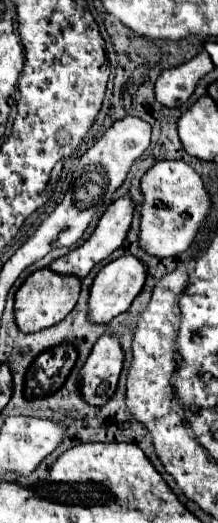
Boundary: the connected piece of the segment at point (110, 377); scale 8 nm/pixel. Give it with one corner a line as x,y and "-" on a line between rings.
105,332
93,346
79,374
81,394
89,404
101,406
113,396
123,368
123,360
125,356
119,338
113,332

